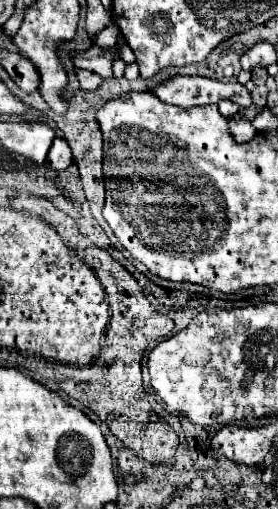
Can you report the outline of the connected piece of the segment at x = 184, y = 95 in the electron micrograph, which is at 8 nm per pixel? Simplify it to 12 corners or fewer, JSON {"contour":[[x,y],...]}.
{"contour":[[172,76],[150,90],[176,106],[216,104],[242,108],[252,96],[240,82]]}

